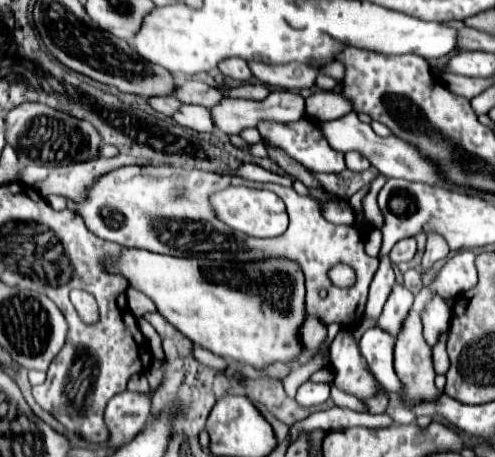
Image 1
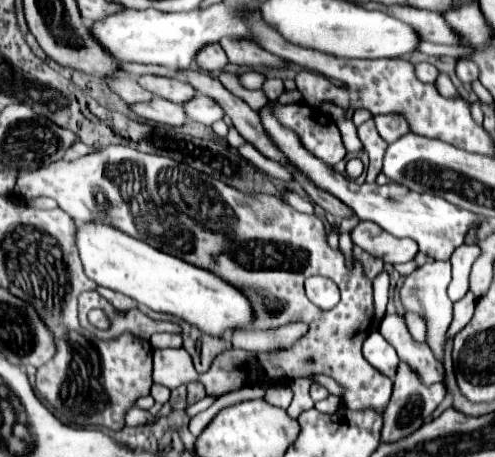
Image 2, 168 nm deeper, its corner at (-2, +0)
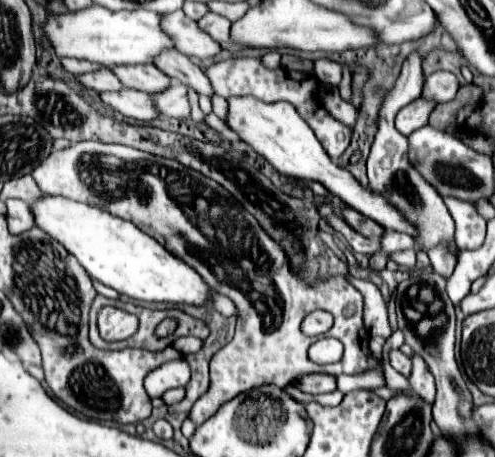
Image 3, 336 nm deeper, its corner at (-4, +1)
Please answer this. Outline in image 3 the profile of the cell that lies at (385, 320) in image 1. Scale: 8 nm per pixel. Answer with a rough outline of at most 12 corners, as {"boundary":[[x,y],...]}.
{"boundary":[[419,354],[409,382],[413,394],[435,402],[435,380]]}

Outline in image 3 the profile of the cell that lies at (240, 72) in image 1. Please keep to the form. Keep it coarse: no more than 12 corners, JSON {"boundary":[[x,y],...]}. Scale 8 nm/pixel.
{"boundary":[[183,14],[161,16],[161,30],[185,56],[217,56],[221,46]]}

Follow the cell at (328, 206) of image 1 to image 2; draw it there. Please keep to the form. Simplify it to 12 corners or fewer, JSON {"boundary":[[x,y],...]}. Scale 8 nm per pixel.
{"boundary":[[349,233],[339,236],[339,248],[345,253],[347,267],[352,269],[352,243]]}

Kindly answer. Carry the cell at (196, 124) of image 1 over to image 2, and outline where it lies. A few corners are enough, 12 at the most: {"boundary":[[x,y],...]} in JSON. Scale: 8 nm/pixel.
{"boundary":[[155,97],[131,109],[157,123],[181,127],[187,121],[179,103]]}

